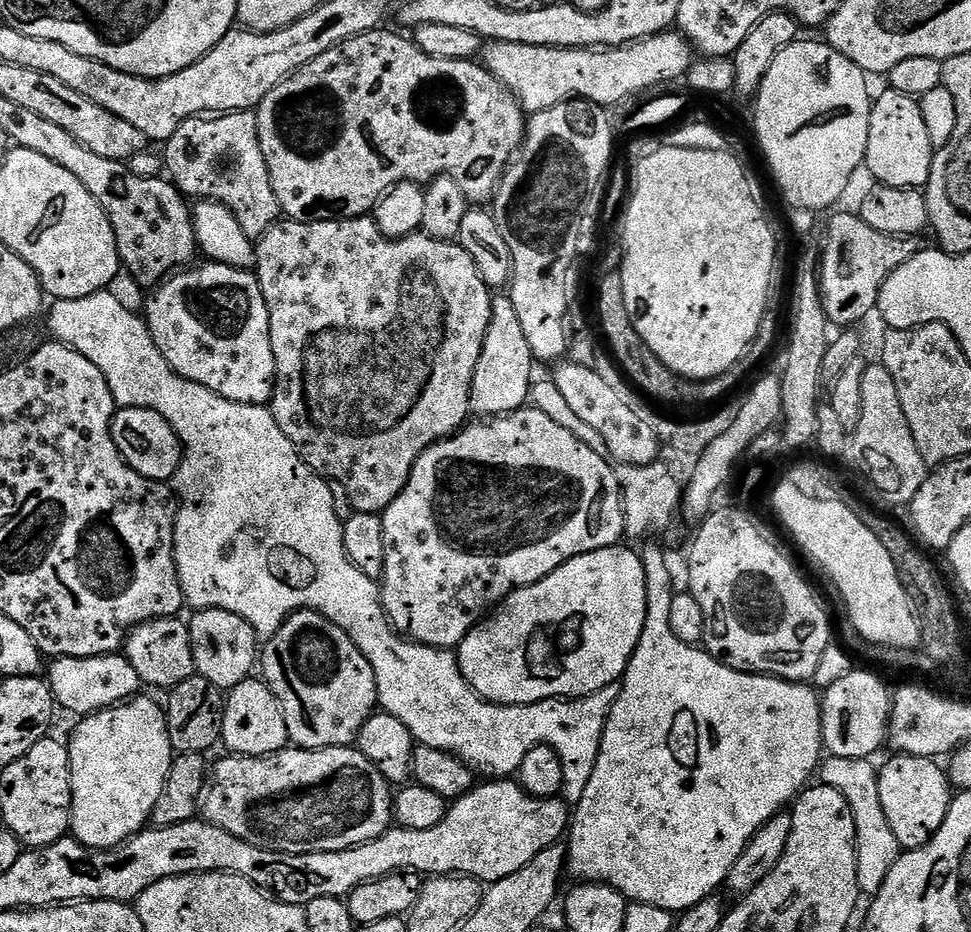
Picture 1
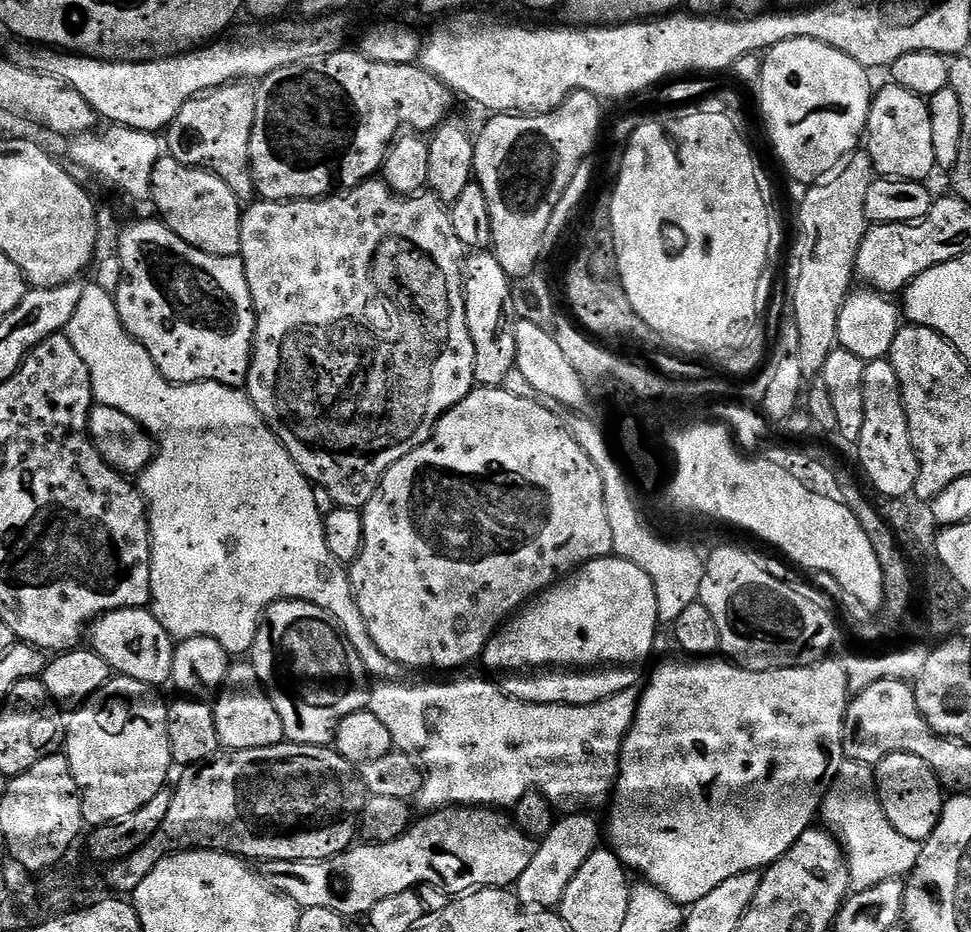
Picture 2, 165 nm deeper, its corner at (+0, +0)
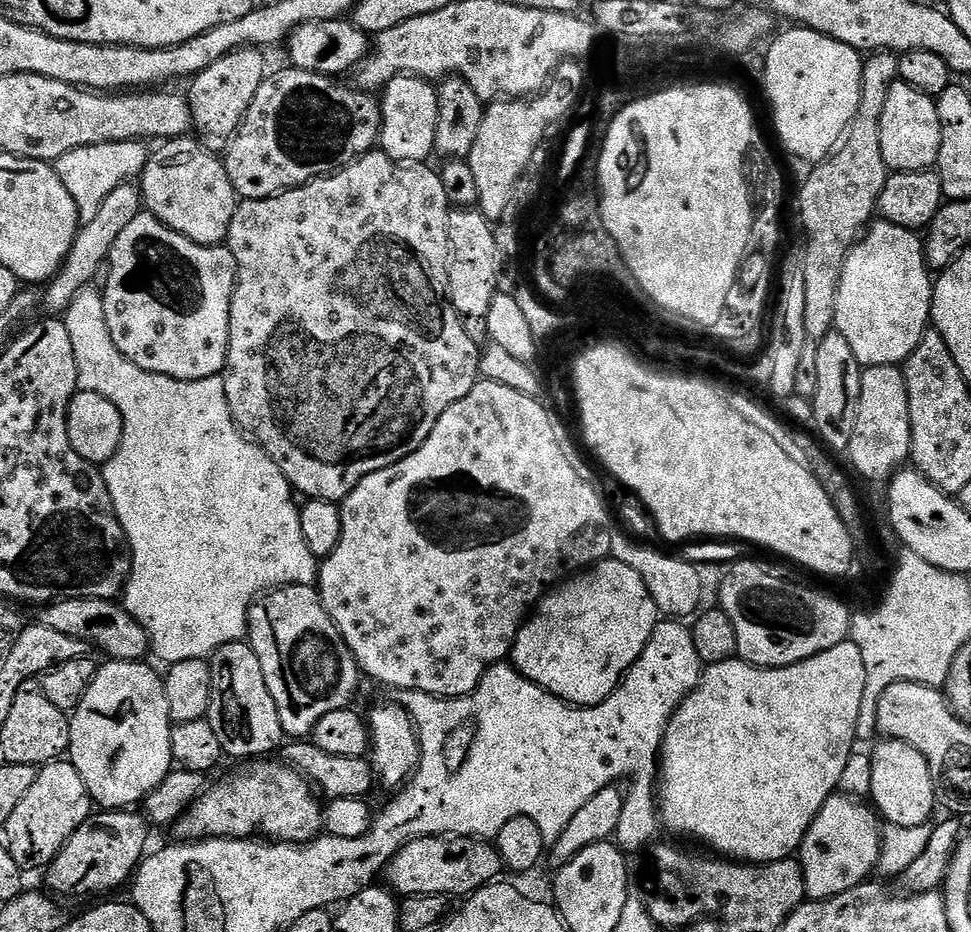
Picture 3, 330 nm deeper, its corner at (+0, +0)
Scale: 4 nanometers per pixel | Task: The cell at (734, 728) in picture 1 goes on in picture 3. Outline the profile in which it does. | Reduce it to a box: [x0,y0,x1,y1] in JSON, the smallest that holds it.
[658,638,866,864]

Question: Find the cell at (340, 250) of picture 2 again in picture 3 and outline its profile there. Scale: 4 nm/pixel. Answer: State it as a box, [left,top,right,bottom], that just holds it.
[222,150,481,502]

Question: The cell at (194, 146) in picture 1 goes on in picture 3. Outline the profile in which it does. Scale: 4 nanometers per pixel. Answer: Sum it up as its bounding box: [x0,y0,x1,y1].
[186,48,266,153]

